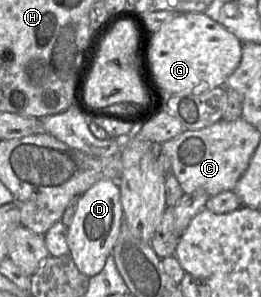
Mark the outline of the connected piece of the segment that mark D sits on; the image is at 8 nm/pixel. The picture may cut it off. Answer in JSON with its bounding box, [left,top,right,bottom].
[67,180,122,278]

